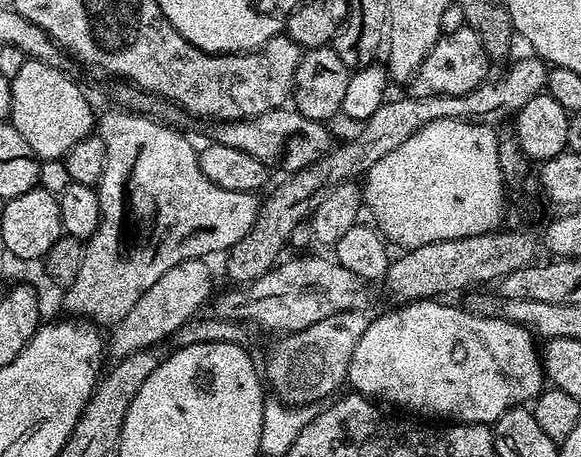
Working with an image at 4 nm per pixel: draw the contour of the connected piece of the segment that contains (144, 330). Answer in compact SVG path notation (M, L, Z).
M191 258L170 268L170 272L162 276L162 280L157 280L152 287L146 288L138 304L134 304L134 308L130 308L130 312L126 312L123 320L117 322L111 331L113 334L112 338L110 334L110 354L113 354L113 359L119 360L139 350L159 347L158 344L163 338L164 341L171 339L172 334L182 328L182 324L199 315L200 305L208 297L209 301L214 294L212 278L208 275L208 264L207 261Z

